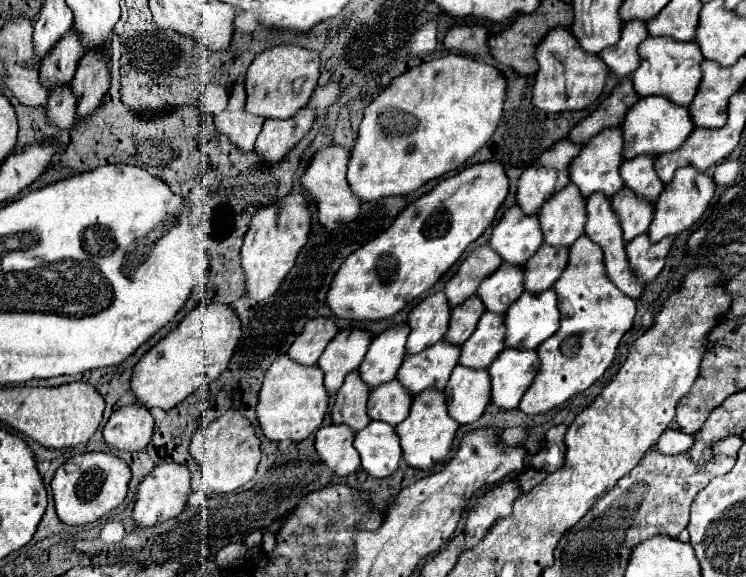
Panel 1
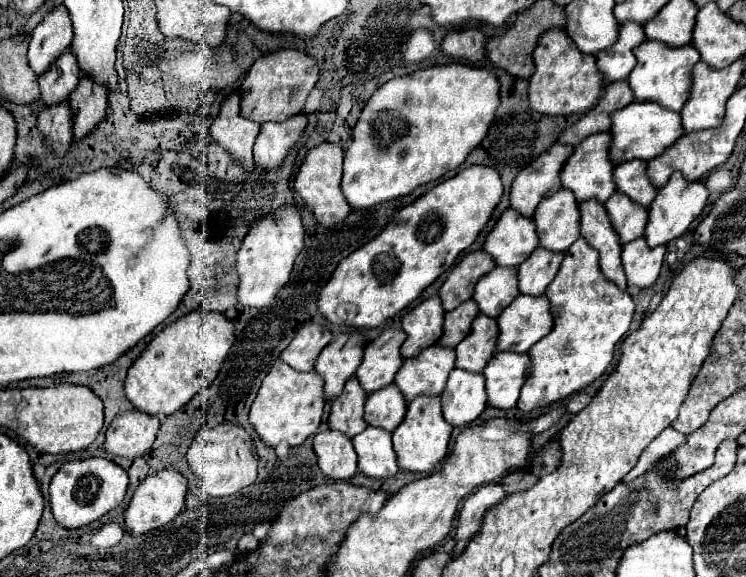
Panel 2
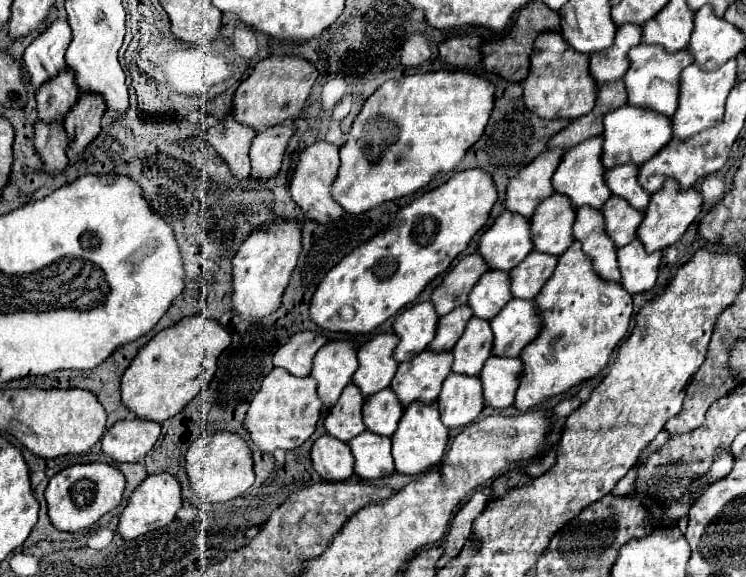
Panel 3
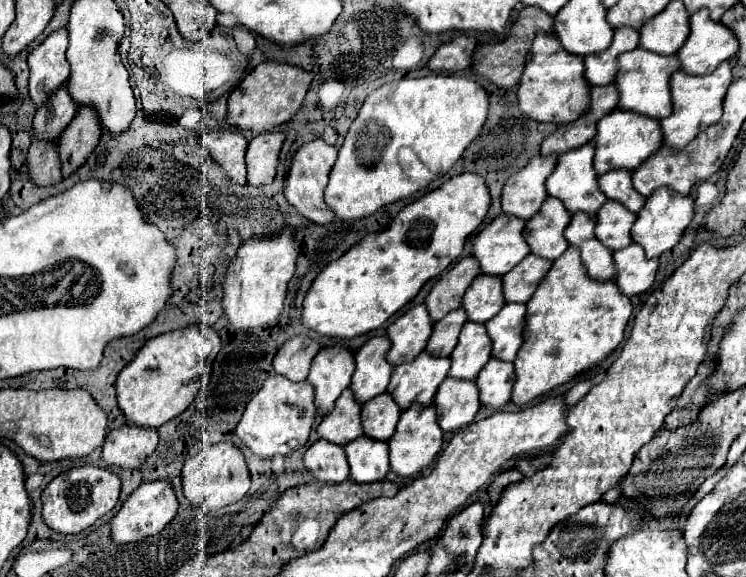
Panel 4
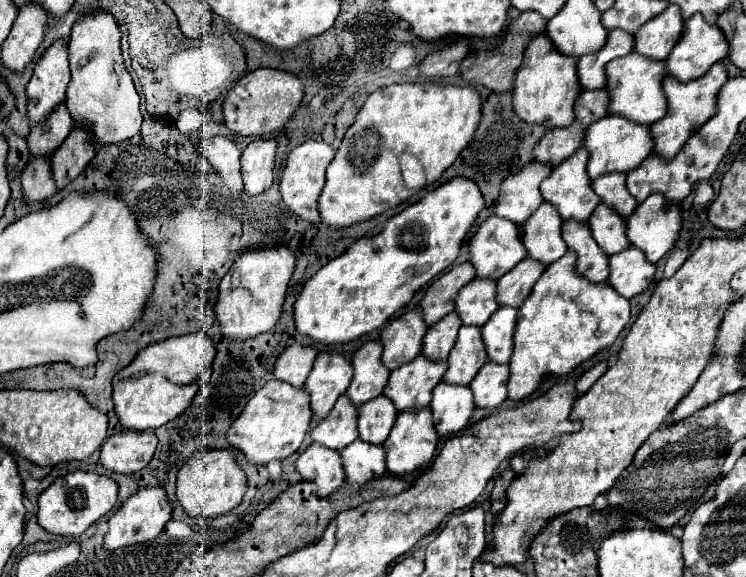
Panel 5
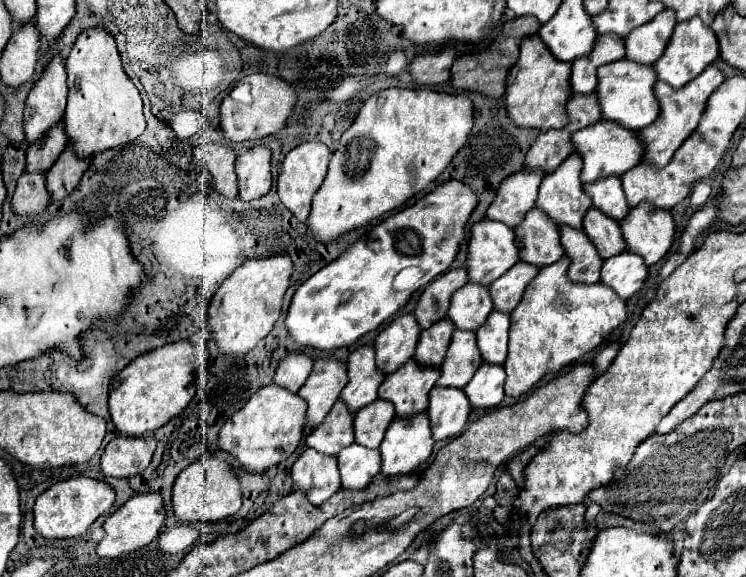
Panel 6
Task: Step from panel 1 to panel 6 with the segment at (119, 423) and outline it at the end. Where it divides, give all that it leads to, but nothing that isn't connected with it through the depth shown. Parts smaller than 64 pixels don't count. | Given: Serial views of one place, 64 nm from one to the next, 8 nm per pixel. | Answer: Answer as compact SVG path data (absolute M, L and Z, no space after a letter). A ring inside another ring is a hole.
M118 436L108 442L100 458L100 470L112 478L132 478L144 472L152 460L156 440L148 438L126 438Z

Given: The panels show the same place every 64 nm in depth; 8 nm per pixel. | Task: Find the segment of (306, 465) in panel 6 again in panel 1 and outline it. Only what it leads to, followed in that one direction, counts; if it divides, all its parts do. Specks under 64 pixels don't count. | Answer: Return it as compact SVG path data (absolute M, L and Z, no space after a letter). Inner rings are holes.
M330 424L316 432L316 450L322 462L338 476L350 476L360 466L360 456L352 442L354 432L342 424Z

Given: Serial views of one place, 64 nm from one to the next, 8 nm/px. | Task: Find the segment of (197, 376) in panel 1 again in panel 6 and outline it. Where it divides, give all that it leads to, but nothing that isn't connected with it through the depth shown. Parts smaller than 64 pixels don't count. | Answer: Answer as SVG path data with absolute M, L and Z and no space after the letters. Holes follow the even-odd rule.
M174 342L132 360L122 372L118 372L112 378L112 384L110 384L108 410L112 416L114 428L122 436L140 438L148 432L158 430L168 420L178 416L196 394L194 374L196 374L196 368L206 358L208 358L206 344Z

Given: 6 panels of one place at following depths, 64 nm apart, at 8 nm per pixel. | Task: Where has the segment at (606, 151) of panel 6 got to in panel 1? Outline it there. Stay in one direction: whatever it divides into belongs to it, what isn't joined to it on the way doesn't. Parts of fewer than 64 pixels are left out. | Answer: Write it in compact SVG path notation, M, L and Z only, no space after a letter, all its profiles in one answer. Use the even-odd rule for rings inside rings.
M662 96L640 98L632 108L628 108L628 116L624 116L624 124L620 124L620 128L624 136L624 148L622 148L624 160L632 160L640 154L660 156L660 154L672 152L680 148L682 142L688 138L688 134L694 130L688 108L680 108L664 100Z

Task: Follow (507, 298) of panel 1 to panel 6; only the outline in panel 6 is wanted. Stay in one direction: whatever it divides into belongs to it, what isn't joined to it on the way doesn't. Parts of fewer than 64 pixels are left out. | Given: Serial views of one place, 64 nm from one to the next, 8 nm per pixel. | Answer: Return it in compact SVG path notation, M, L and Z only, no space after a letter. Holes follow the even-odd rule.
M466 284L452 294L448 318L452 320L456 330L478 330L486 322L490 312L492 300L488 286Z

